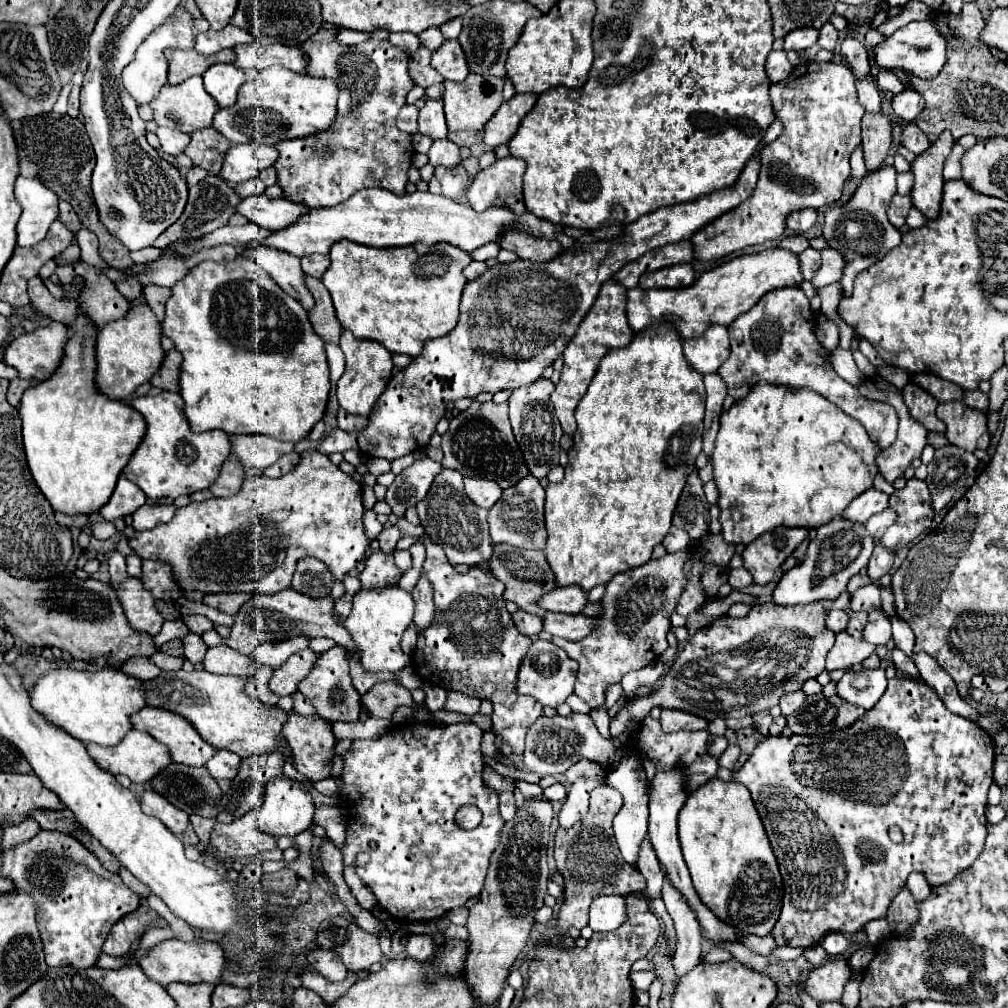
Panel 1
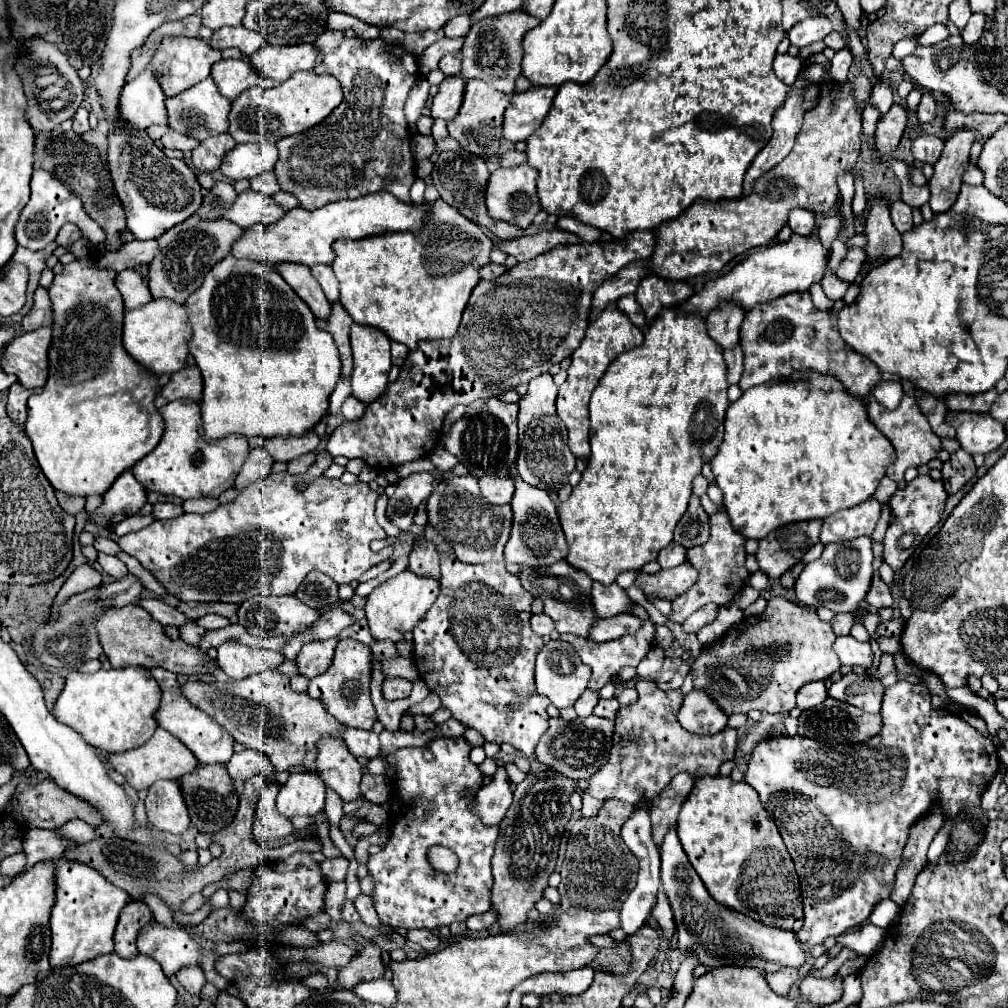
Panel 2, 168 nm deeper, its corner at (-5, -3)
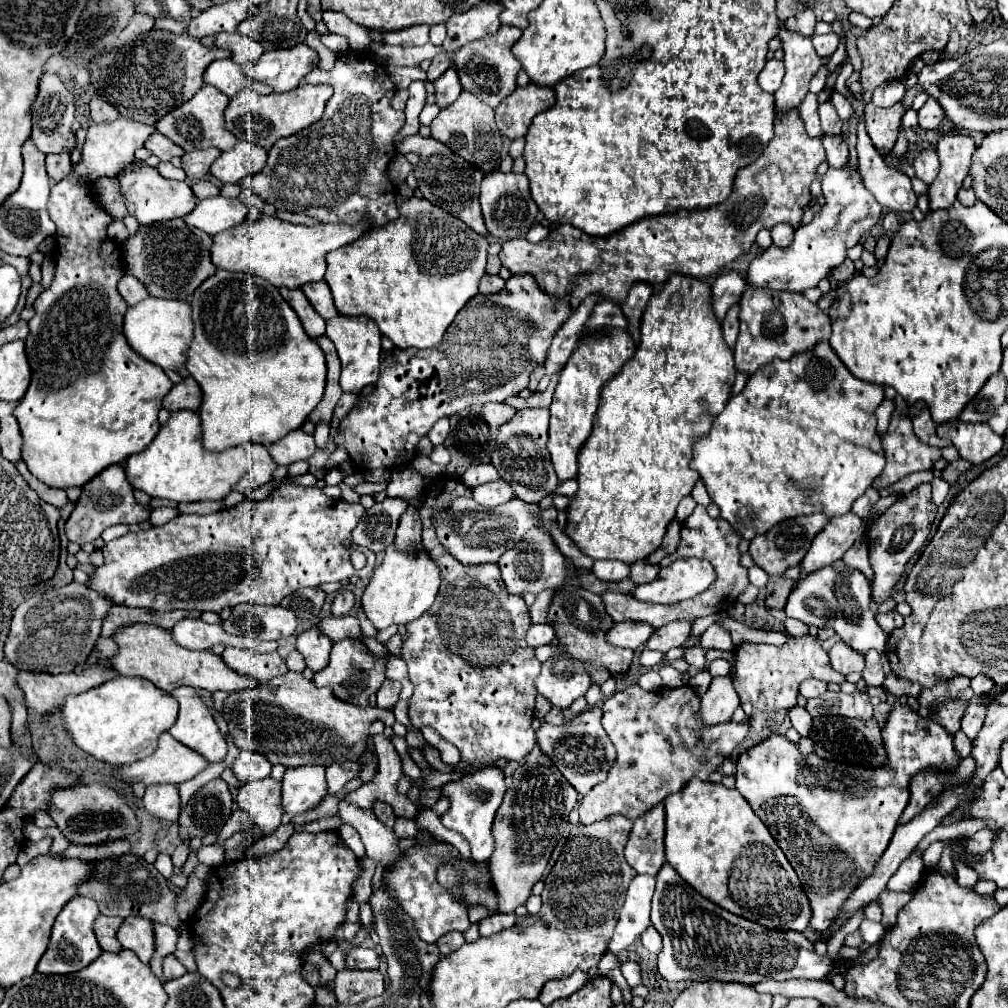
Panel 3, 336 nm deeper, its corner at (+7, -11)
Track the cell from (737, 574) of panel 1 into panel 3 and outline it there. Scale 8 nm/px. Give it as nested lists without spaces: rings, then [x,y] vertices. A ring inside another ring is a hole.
[[[755,565],[749,569],[749,583],[751,583],[751,585],[755,585],[755,587],[761,589],[761,587],[767,585],[767,579],[769,579],[769,577],[767,577],[767,573],[765,573],[763,569],[759,569],[759,567],[755,567]]]

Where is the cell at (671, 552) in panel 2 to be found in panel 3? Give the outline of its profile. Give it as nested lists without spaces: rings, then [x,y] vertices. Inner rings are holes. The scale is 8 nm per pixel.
[[[639,561],[639,563],[633,563],[631,565],[631,579],[635,581],[635,585],[641,585],[641,583],[651,583],[657,575],[659,575],[659,565],[651,565],[647,561]]]

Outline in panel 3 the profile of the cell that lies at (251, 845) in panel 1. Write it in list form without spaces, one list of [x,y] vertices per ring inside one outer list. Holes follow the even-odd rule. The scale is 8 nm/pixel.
[[[271,777],[251,781],[239,791],[239,807],[251,815],[253,825],[263,835],[271,835],[281,825],[283,811],[279,811],[279,791],[281,783]]]

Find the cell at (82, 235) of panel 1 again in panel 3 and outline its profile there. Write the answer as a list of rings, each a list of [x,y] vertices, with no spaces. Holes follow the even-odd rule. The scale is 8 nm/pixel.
[[[129,275],[121,277],[121,281],[117,285],[117,291],[123,295],[123,299],[129,307],[137,305],[139,301],[143,301],[147,297],[147,289],[135,277],[129,277]]]

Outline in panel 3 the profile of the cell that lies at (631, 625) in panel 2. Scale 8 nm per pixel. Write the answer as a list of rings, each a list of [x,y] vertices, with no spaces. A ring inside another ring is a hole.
[[[617,623],[613,625],[607,633],[605,639],[611,645],[617,647],[629,647],[629,649],[639,649],[641,645],[647,643],[647,639],[653,635],[653,629],[647,627],[645,623]]]

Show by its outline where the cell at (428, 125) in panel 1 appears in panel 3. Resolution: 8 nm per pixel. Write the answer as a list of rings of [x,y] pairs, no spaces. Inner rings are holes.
[[[449,67],[447,73],[443,73],[439,79],[435,79],[433,87],[435,87],[435,105],[439,109],[445,109],[451,103],[455,103],[461,93],[461,83],[459,83],[459,77],[453,67]]]

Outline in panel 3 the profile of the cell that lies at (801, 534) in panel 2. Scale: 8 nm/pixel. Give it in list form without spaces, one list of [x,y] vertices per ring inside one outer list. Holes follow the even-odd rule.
[[[803,515],[803,517],[795,517],[795,519],[789,519],[789,521],[783,521],[783,523],[775,525],[771,531],[767,531],[767,535],[755,537],[751,541],[751,545],[749,545],[749,555],[753,557],[755,565],[761,567],[769,577],[783,575],[789,567],[799,565],[803,561],[813,535],[817,535],[827,521],[829,519],[825,515],[807,515],[807,517]]]

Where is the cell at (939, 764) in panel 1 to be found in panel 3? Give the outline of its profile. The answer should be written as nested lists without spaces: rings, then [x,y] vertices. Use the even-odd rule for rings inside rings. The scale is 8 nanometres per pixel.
[[[907,703],[893,705],[885,719],[881,739],[887,751],[885,763],[873,769],[851,771],[851,775],[835,771],[835,767],[819,767],[817,755],[803,757],[797,745],[781,735],[767,737],[759,745],[741,753],[737,759],[737,791],[747,799],[755,815],[767,825],[777,845],[783,849],[785,857],[795,869],[801,887],[811,903],[809,927],[817,937],[823,937],[831,923],[839,919],[843,903],[859,887],[859,883],[871,875],[883,851],[887,849],[887,843],[891,841],[891,835],[897,827],[897,821],[909,803],[911,779],[927,769],[955,771],[961,761],[961,755],[953,745],[953,735],[939,723],[931,719],[921,719]]]

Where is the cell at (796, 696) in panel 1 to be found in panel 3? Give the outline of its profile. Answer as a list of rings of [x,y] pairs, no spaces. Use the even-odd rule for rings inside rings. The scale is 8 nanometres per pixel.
[[[807,679],[801,687],[799,693],[803,699],[813,699],[813,697],[821,697],[827,691],[827,685],[823,681],[815,681],[815,679]]]

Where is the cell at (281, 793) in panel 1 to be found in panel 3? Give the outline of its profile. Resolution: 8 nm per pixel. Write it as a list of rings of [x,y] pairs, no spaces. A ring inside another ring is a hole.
[[[301,765],[287,769],[281,789],[281,807],[287,815],[301,815],[317,807],[327,795],[325,769],[321,765]]]

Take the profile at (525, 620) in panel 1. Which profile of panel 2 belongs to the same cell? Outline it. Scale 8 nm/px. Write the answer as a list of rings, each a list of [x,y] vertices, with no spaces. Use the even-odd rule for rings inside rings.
[[[539,613],[539,615],[533,615],[533,617],[531,617],[531,629],[533,629],[537,635],[547,637],[547,635],[553,633],[555,623],[553,623],[553,619],[547,617],[545,613]]]

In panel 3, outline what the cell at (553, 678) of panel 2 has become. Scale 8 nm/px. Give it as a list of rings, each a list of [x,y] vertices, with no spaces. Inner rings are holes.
[[[557,651],[541,663],[541,673],[535,679],[537,693],[557,709],[569,709],[571,703],[585,695],[589,687],[591,677],[587,675],[583,663],[565,651]]]

